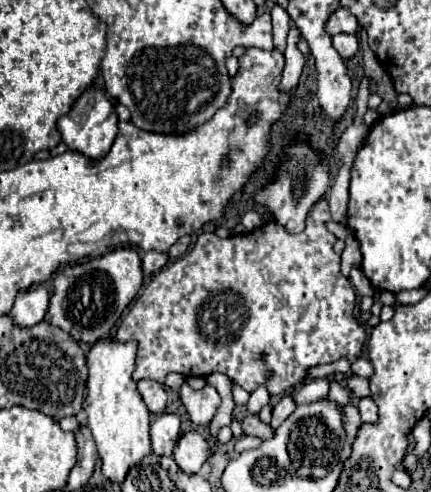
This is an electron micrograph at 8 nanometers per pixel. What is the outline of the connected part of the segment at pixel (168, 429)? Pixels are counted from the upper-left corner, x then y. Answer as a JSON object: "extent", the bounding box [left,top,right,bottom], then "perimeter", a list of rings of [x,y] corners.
{"extent":[152,414,180,456],"perimeter":[[[162,414],[152,422],[152,450],[160,456],[172,456],[180,438],[180,418],[176,414]]]}

